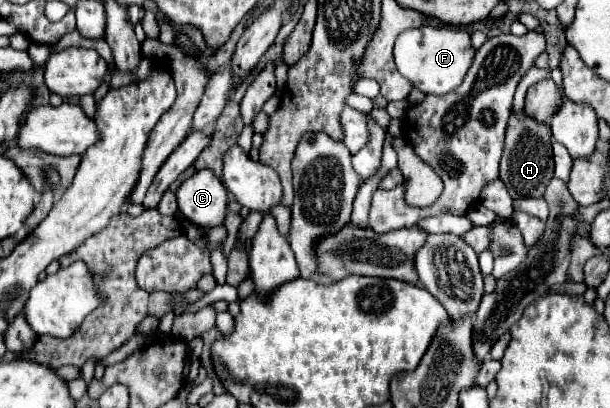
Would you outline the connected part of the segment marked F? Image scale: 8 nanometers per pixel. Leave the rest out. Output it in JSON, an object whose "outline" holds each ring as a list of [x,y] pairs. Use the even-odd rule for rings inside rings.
{"outline":[[[425,25],[419,29],[403,31],[395,41],[395,63],[403,77],[407,77],[413,87],[427,95],[445,95],[459,87],[473,63],[477,49],[471,45],[471,35],[463,29],[445,29]]]}

